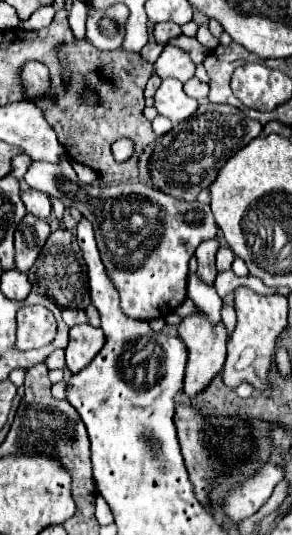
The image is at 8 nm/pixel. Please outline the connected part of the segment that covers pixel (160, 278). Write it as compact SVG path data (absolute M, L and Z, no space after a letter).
M64 153L58 163L46 163L46 161L32 161L24 175L26 183L32 189L38 189L46 195L58 197L60 201L72 201L78 211L92 221L98 251L102 257L102 263L106 267L108 277L112 279L114 287L120 293L120 307L124 315L138 319L138 321L152 321L158 317L170 315L184 299L186 299L186 277L188 277L188 262L196 247L206 239L216 239L218 225L214 221L214 215L210 211L210 205L202 205L198 201L184 203L170 195L160 193L152 185L144 183L120 183L120 185L84 185L78 181L70 157Z

